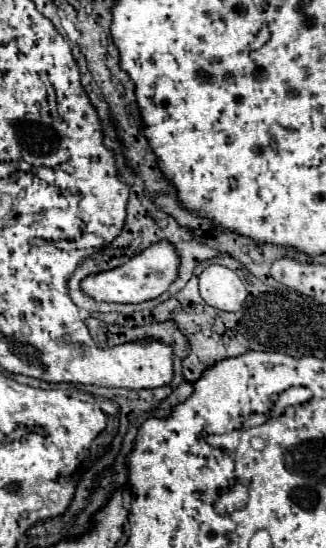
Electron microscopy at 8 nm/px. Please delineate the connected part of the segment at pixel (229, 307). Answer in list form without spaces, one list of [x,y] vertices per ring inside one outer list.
[[[209,265],[199,275],[199,291],[207,305],[221,311],[239,311],[245,303],[245,285],[227,267]]]

